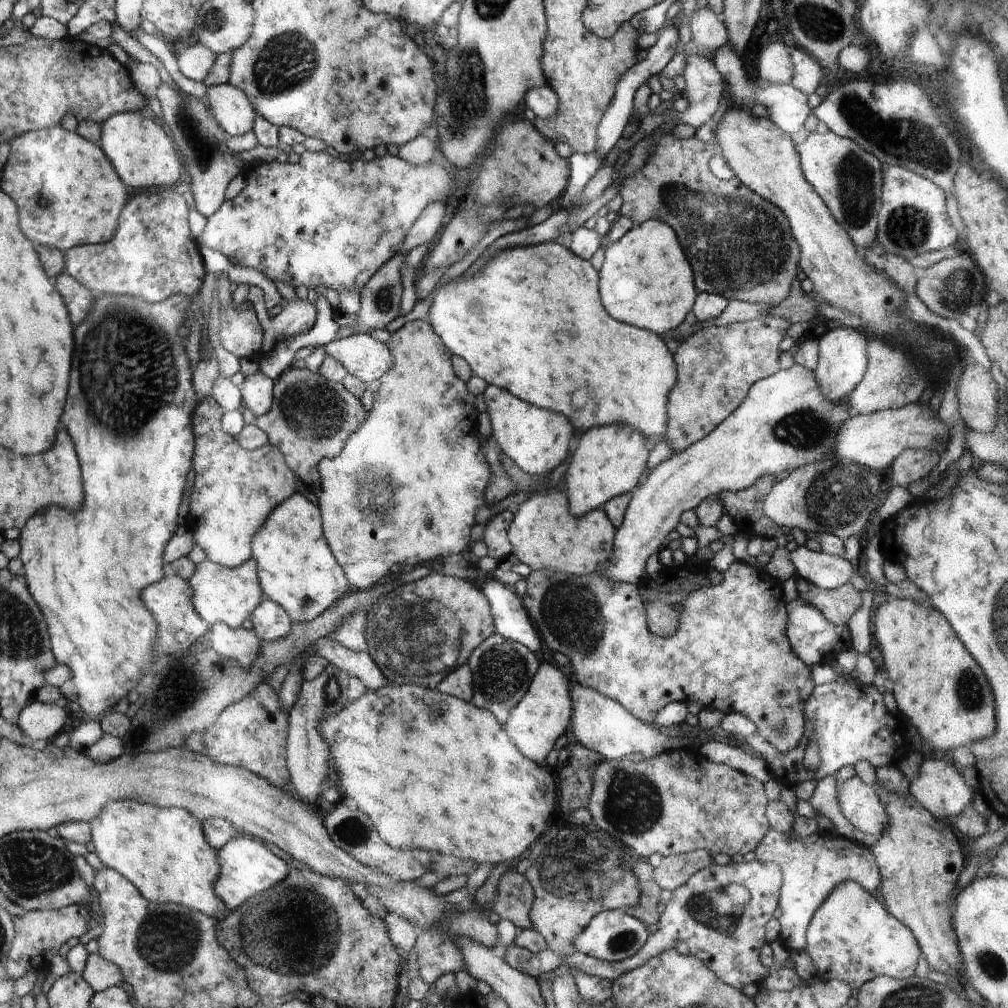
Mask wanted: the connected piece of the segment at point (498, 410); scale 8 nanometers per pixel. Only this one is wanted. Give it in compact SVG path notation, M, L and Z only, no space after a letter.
M488 385L482 395L496 446L524 472L540 476L552 472L566 460L573 434L570 422L562 414L526 404L508 390L493 385Z

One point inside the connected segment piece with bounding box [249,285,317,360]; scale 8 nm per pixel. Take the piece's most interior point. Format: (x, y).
(298, 316)

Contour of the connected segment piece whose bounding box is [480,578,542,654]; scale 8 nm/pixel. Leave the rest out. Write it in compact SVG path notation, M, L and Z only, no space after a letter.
M486 578L480 589L490 604L495 633L526 646L534 654L539 652L542 640L513 587Z

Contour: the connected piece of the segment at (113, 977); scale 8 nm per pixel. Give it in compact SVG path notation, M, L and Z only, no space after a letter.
M89 954L82 975L94 991L102 992L108 988L120 986L124 982L122 974L122 970L116 964L98 954Z

